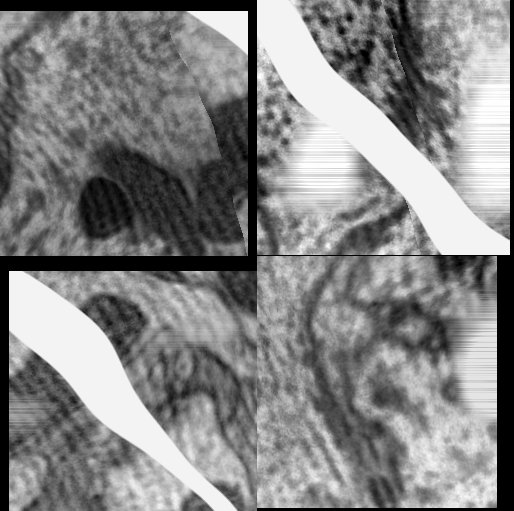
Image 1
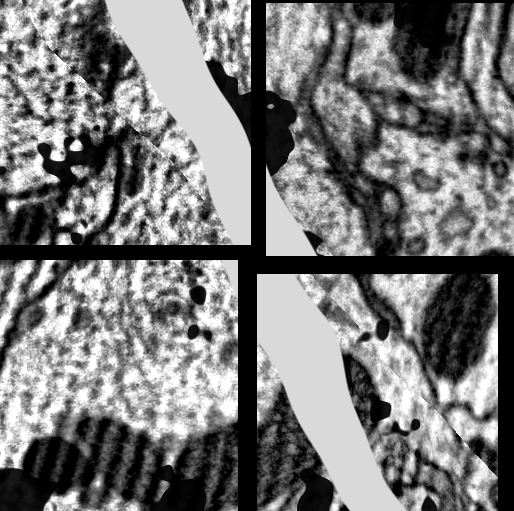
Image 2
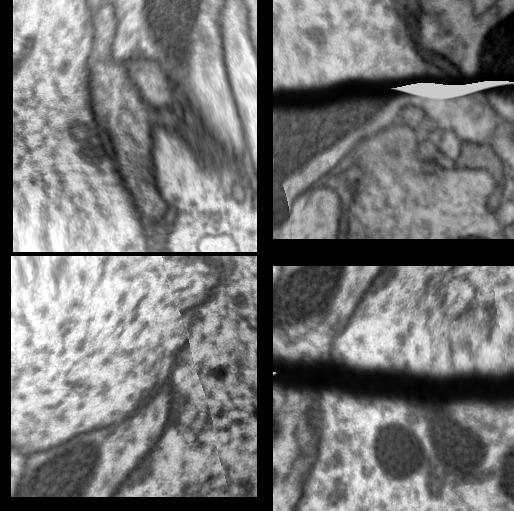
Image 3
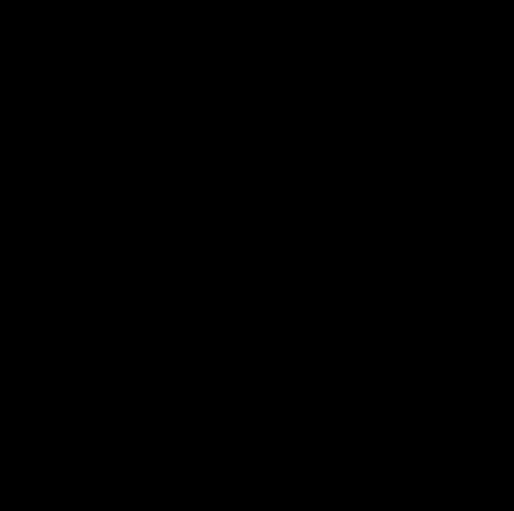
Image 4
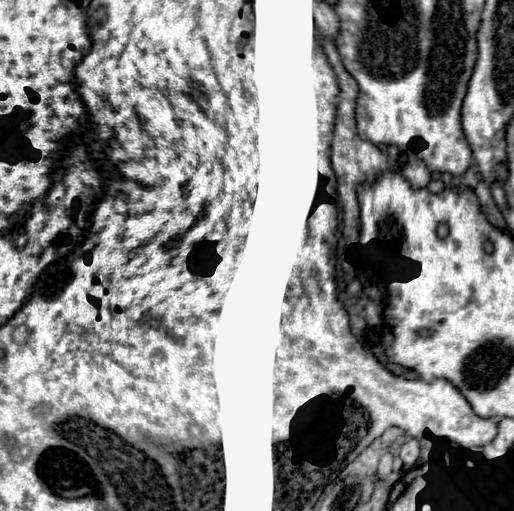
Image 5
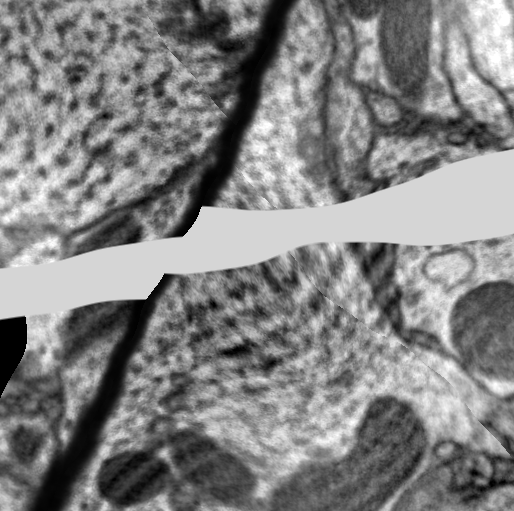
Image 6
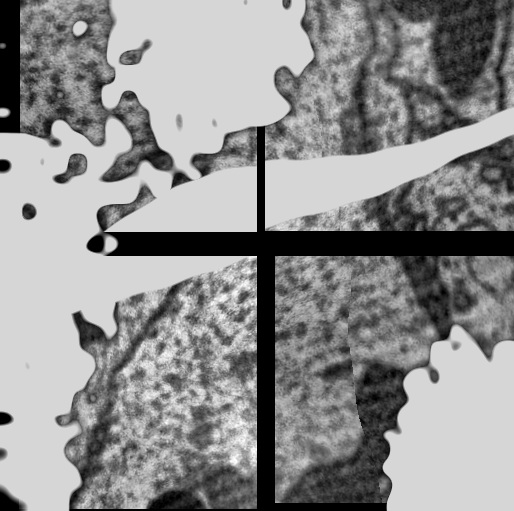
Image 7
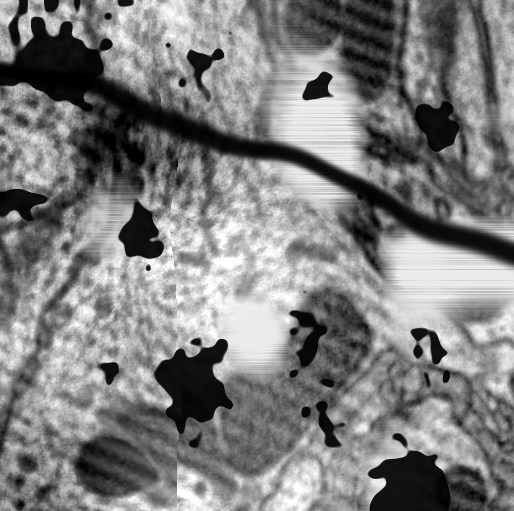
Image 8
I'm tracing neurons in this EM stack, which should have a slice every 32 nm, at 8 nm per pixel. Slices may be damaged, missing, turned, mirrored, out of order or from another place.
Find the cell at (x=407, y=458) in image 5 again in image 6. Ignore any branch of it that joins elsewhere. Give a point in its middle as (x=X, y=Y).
(x=484, y=464)

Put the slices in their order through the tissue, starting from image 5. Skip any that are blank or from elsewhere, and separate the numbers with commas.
5, 1, 8, 2, 7, 6, 3

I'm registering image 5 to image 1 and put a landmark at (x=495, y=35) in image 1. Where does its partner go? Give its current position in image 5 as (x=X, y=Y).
(x=198, y=119)

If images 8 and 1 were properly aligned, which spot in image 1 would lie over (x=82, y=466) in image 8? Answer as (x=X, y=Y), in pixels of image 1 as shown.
(x=81, y=206)

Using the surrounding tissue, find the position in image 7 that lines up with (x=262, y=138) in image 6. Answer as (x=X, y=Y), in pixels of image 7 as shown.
(x=330, y=225)

